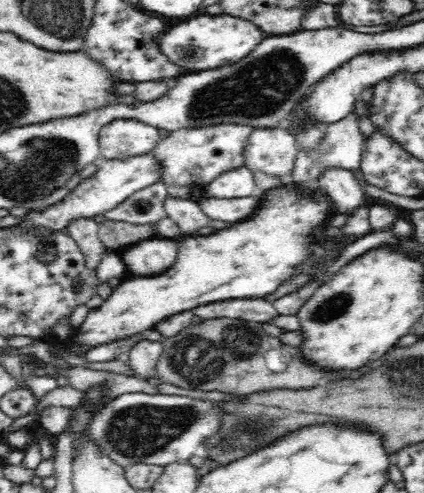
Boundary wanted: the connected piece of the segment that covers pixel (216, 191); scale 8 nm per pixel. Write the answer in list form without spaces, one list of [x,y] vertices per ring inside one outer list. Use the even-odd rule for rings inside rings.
[[[242,167],[222,173],[218,179],[214,179],[202,189],[202,194],[208,198],[224,199],[254,196],[259,192],[254,181],[253,172]]]

